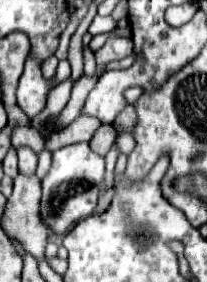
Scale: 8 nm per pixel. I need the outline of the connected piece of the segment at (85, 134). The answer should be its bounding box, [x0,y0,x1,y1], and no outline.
[45,116,101,150]

